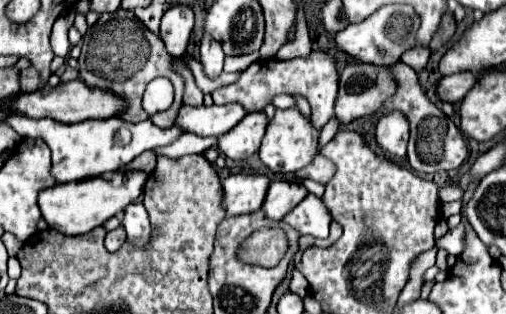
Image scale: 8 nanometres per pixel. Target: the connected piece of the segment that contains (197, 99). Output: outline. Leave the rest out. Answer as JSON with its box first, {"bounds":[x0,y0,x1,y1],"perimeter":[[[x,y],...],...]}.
{"bounds":[173,61,203,107],"perimeter":[[[177,61],[173,67],[175,67],[175,71],[177,71],[177,73],[183,77],[183,81],[185,81],[185,95],[183,95],[183,103],[185,103],[185,105],[195,105],[195,107],[203,105],[203,91],[197,87],[191,69],[185,67],[185,65],[181,65],[179,61]]]}

